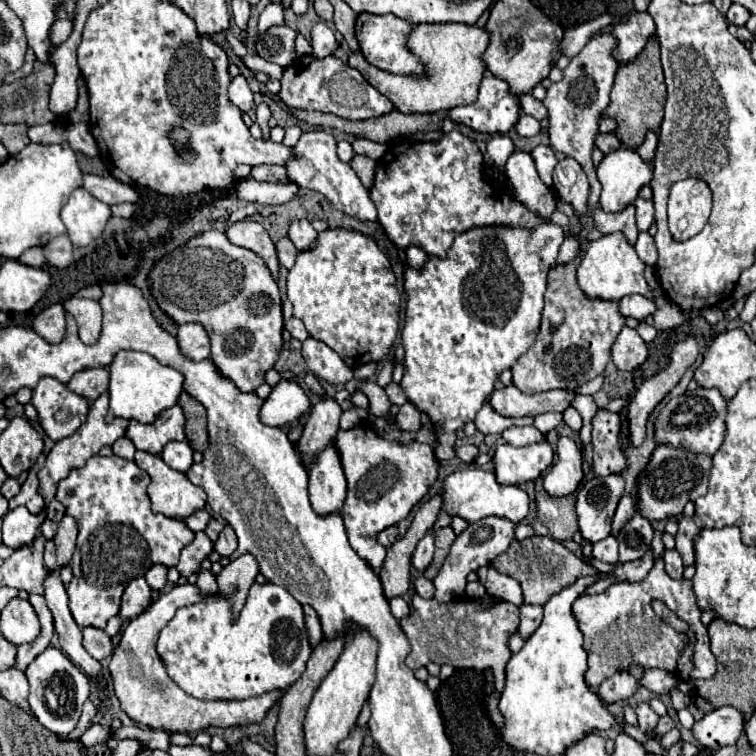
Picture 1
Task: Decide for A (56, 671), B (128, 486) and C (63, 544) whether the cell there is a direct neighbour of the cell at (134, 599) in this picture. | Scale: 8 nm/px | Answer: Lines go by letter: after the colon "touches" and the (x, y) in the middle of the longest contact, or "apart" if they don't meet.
A: apart
B: touches (123, 592)
C: apart

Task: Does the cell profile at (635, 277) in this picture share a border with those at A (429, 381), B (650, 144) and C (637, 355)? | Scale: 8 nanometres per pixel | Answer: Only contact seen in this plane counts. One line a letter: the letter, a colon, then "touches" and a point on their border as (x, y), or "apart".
A: touches (560, 226)
B: apart
C: apart

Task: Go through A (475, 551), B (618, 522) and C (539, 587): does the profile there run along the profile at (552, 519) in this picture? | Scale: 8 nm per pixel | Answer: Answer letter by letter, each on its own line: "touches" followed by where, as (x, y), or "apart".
A: apart
B: apart
C: touches (556, 540)

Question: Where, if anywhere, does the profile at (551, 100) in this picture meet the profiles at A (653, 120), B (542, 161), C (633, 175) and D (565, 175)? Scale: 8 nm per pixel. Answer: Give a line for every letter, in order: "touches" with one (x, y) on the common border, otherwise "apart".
A: touches (610, 90)
B: touches (553, 149)
C: touches (599, 184)
D: touches (585, 176)

